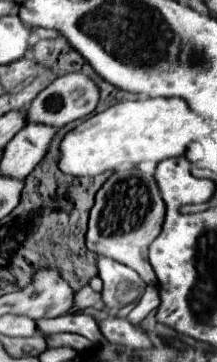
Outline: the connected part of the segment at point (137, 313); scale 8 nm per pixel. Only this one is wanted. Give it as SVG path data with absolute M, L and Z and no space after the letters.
M146 286L144 296L140 298L140 302L136 304L136 308L132 310L132 324L138 324L148 312L156 310L160 302L157 286Z

